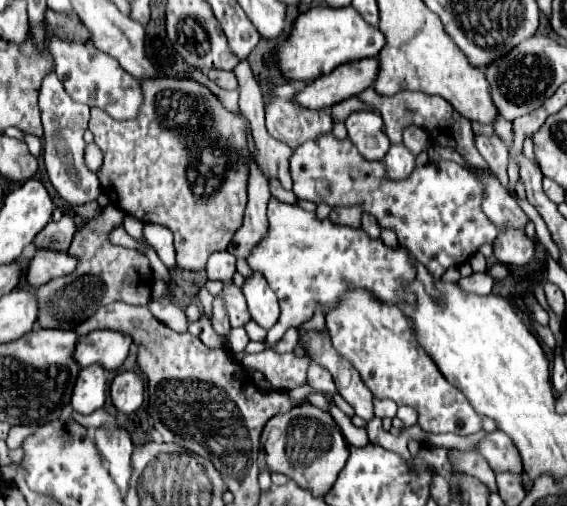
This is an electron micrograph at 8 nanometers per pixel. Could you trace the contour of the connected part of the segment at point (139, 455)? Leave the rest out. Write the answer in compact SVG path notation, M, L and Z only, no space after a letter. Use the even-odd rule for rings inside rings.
M151 442L151 444L145 444L145 446L135 448L135 452L133 452L133 466L135 466L133 474L141 474L143 468L145 468L145 462L151 462L159 454L163 454L163 444L159 446L159 444Z

